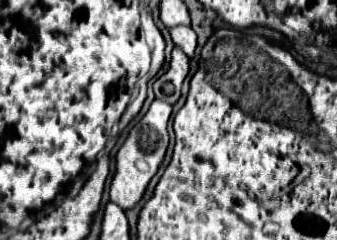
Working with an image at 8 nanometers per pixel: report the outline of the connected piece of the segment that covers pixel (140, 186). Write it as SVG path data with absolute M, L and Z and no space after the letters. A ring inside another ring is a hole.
M154 99L148 113L130 129L124 145L118 149L116 171L114 171L114 177L110 183L110 199L116 205L120 205L122 209L130 209L142 199L148 181L158 171L158 165L162 163L164 153L168 149L168 129L166 127L168 127L170 113L172 113L172 107L168 103Z

